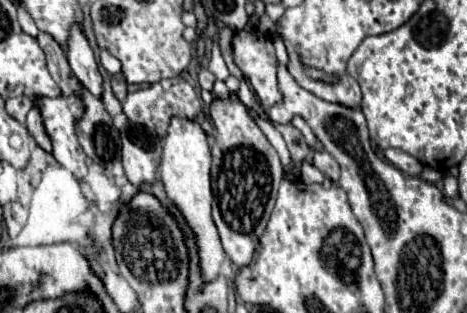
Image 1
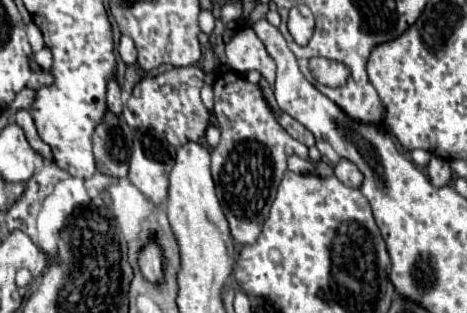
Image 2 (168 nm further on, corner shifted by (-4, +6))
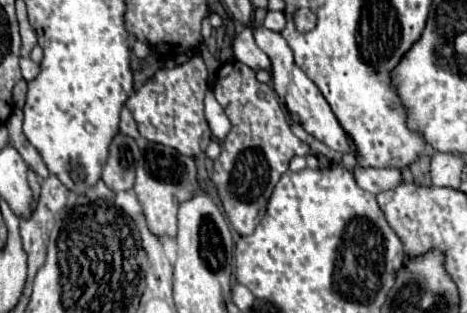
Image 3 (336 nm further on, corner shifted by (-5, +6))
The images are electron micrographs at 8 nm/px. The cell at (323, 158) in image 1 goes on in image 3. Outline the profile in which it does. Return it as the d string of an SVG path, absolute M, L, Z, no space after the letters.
M354 168L354 178L358 182L360 188L372 192L372 194L380 194L386 190L392 190L394 186L398 186L398 182L402 182L402 172L394 170L394 168Z

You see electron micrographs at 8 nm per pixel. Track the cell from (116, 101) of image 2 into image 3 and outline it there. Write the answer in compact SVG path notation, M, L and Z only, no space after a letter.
M124 108L122 114L120 114L120 132L126 134L126 136L130 136L130 138L134 138L134 140L140 136L138 128L136 128L136 122L134 122L132 114L128 112L128 108Z

